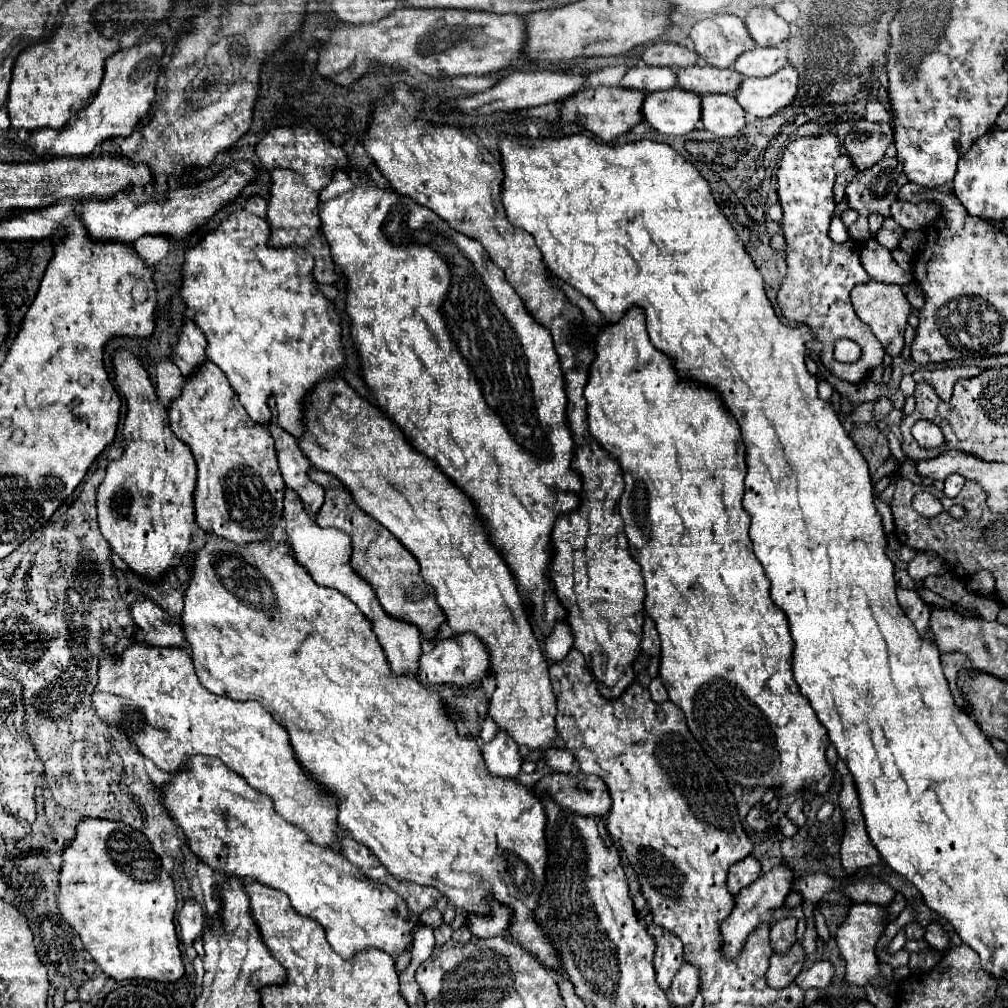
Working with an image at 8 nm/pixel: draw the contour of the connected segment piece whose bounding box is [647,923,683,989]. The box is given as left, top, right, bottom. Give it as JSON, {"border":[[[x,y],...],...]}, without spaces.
{"border":[[[649,925],[647,927],[649,935],[655,939],[655,959],[653,959],[653,967],[657,973],[657,983],[663,989],[669,989],[675,973],[679,971],[679,967],[683,965],[683,943],[679,943],[679,937],[669,933],[667,929],[659,927],[659,925]]]}

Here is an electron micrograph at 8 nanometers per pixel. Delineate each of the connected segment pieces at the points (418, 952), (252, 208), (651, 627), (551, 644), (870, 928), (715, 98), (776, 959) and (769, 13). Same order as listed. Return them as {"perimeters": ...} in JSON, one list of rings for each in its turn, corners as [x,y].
{"perimeters":[[[[421,927],[417,933],[415,933],[415,943],[413,943],[413,961],[411,965],[417,969],[433,951],[433,943],[435,943],[435,937],[433,937],[433,929],[431,927]]],[[[253,195],[253,197],[249,197],[249,199],[247,199],[245,209],[247,209],[249,213],[253,213],[253,215],[257,215],[257,217],[263,217],[263,219],[265,219],[267,201],[265,201],[263,197],[259,197],[259,195]]],[[[645,617],[645,627],[643,627],[643,639],[641,639],[641,655],[643,653],[659,653],[659,635],[655,629],[655,623],[651,617]]],[[[563,621],[563,623],[559,623],[559,625],[553,629],[553,633],[545,639],[547,659],[553,661],[553,663],[557,663],[557,661],[561,661],[561,659],[569,653],[571,647],[573,647],[573,635],[571,635],[569,625]]],[[[855,903],[851,905],[851,911],[847,919],[837,929],[837,947],[847,963],[847,975],[845,979],[855,985],[867,985],[881,981],[879,973],[879,961],[875,955],[875,945],[879,943],[881,935],[885,933],[885,927],[889,925],[889,909],[885,905],[871,905],[871,903]]],[[[703,95],[703,127],[717,137],[733,137],[745,127],[745,111],[735,95]]],[[[795,943],[785,955],[773,953],[771,965],[767,969],[767,985],[773,989],[789,987],[789,983],[793,983],[793,979],[803,969],[803,961],[805,961],[805,951],[801,943]]],[[[769,7],[751,9],[745,23],[751,37],[761,47],[777,47],[791,37],[791,25]]]]}

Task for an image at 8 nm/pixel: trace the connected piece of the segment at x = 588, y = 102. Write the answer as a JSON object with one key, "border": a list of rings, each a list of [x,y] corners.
{"border":[[[589,87],[589,89],[583,89],[577,95],[565,99],[561,123],[569,123],[569,121],[581,123],[585,129],[593,131],[603,141],[613,141],[643,121],[643,117],[639,115],[639,107],[643,107],[643,95],[645,95],[643,91],[623,89],[623,87],[595,87],[595,89]]]}

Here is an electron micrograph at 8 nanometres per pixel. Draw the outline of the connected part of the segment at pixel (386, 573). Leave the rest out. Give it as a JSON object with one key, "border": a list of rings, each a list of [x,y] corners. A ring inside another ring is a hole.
{"border":[[[309,469],[309,479],[325,489],[325,503],[315,519],[317,525],[341,529],[351,537],[351,547],[353,547],[351,567],[373,587],[383,611],[387,611],[387,615],[391,615],[393,619],[401,619],[417,625],[423,639],[431,641],[437,635],[439,625],[445,621],[445,615],[435,601],[433,587],[429,587],[419,575],[419,563],[413,557],[413,553],[409,553],[401,545],[401,541],[393,537],[393,533],[389,533],[381,523],[377,523],[373,517],[361,511],[353,503],[345,485],[337,481],[333,475]]]}

